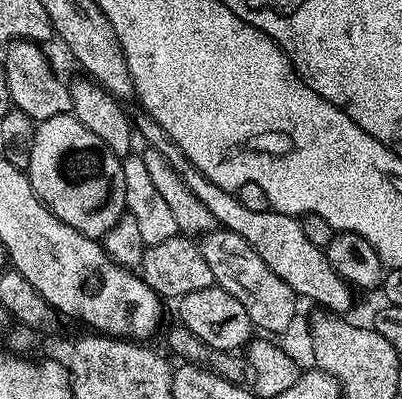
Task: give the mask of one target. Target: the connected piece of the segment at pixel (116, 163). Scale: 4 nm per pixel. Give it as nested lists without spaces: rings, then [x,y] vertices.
[[[74,114],[54,116],[36,123],[33,150],[29,154],[25,171],[35,197],[42,200],[58,220],[89,238],[94,240],[102,238],[106,232],[113,230],[115,223],[126,213],[125,174],[122,159],[112,154],[101,142],[101,138],[93,134],[93,130],[81,126],[81,122]]]

